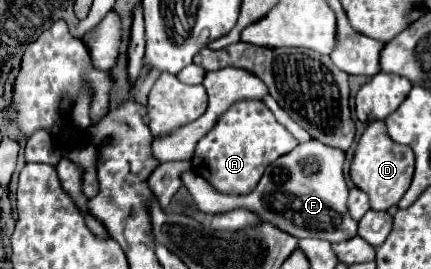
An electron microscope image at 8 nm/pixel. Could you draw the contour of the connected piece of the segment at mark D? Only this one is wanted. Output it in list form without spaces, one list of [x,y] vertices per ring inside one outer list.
[[[373,121],[359,139],[351,163],[351,179],[359,189],[367,191],[371,199],[371,209],[387,211],[389,207],[397,205],[403,193],[407,191],[407,185],[411,183],[413,177],[413,167],[415,167],[413,151],[407,145],[399,145],[389,137],[385,121]]]

